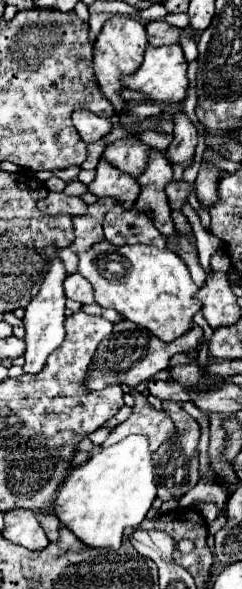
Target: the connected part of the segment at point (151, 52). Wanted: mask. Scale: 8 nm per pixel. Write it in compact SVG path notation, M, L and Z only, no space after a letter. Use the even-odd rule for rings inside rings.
M147 44L143 64L129 76L121 76L121 84L135 92L141 92L151 102L181 102L185 98L185 90L189 86L187 80L187 62L183 58L181 46L161 46L153 48Z

